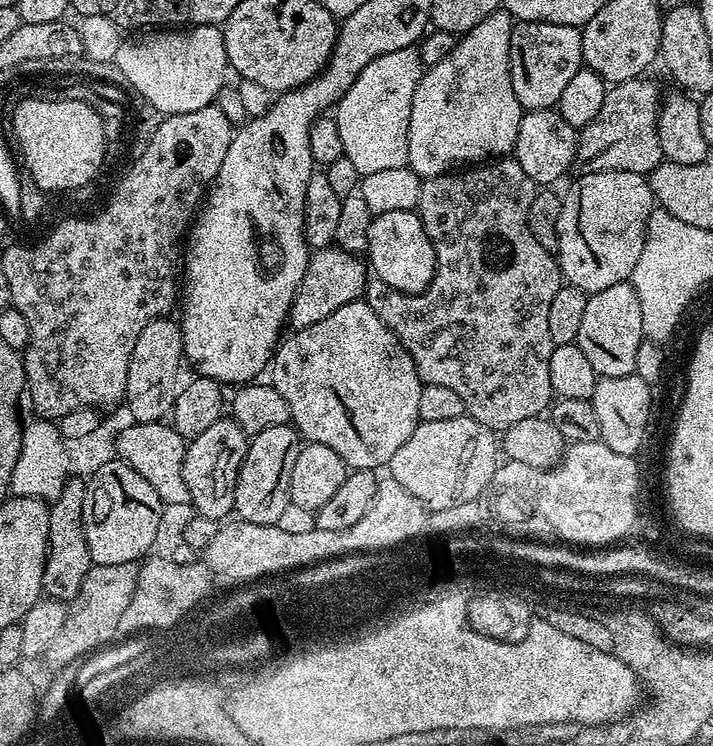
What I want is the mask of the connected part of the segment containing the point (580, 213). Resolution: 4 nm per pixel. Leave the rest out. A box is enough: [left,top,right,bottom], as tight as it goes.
[556,171,654,294]

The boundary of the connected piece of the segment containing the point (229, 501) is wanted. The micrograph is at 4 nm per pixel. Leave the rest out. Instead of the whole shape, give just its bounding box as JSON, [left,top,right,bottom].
[182,418,249,522]

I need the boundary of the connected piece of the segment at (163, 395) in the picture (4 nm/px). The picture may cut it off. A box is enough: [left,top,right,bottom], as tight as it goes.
[124,318,184,424]

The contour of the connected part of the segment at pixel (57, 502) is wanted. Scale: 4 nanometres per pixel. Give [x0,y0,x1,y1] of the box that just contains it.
[44,478,92,602]

